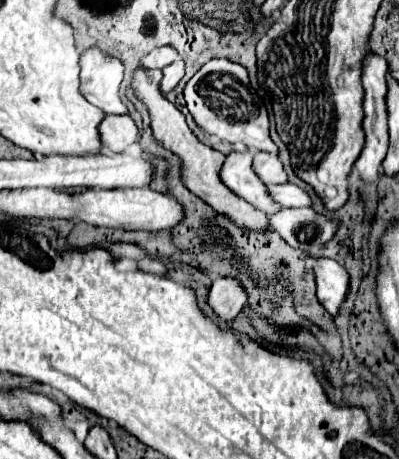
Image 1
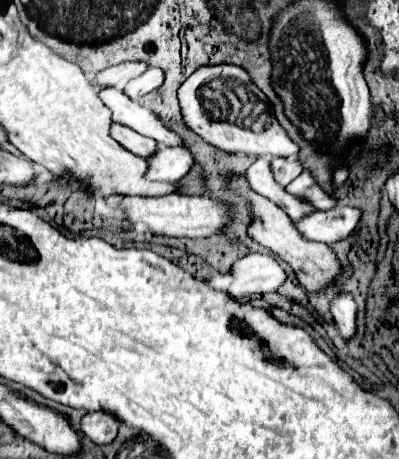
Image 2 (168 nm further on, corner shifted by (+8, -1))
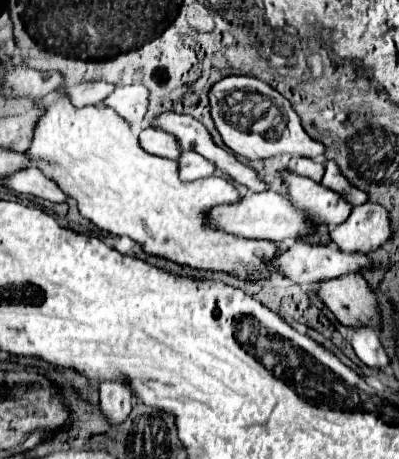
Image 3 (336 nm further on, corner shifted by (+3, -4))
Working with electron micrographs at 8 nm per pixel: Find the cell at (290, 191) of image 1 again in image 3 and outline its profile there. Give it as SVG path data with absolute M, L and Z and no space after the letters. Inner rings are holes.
M327 162L327 168L325 168L325 176L321 180L323 186L329 186L331 190L343 194L349 202L353 202L353 206L359 206L359 204L365 204L369 200L369 194L365 194L363 190L357 190L357 186L353 186L339 170L339 166L335 162Z

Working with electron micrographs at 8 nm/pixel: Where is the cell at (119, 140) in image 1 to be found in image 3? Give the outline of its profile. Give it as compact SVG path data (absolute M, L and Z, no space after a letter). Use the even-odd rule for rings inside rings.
M155 128L143 130L139 134L139 144L149 154L155 154L161 158L177 160L181 154L181 146L177 146L177 138L173 138L173 134L165 134L165 130L155 130Z

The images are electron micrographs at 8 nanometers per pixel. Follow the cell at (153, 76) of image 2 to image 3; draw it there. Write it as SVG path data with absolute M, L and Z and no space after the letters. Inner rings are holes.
M141 84L119 86L101 102L101 106L113 108L131 126L135 122L141 122L143 116L145 116L145 110L147 110L147 88L141 86Z

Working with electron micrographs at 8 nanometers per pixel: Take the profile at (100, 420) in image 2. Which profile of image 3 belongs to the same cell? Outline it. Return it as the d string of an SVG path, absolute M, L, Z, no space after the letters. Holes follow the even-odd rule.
M101 382L99 384L99 394L101 394L101 410L103 416L111 424L123 422L133 406L133 390L125 386L125 382Z

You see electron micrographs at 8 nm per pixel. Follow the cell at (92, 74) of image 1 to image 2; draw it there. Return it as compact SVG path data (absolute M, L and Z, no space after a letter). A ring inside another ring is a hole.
M100 87L98 95L100 95L100 101L112 111L114 123L126 125L126 127L138 131L140 135L146 135L158 143L168 145L168 147L176 147L182 143L182 139L176 133L172 133L152 111L138 107L138 103L134 103L120 89Z

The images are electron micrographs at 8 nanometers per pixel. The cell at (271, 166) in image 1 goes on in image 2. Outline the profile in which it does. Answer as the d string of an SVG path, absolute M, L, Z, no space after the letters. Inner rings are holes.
M272 159L272 175L276 175L278 183L288 185L292 179L296 179L302 173L302 165L296 159Z

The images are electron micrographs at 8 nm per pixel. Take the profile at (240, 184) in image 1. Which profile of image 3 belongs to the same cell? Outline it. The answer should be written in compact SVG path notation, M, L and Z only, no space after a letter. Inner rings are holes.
M283 172L283 178L289 184L289 196L293 202L317 218L321 224L325 222L327 226L337 226L349 218L353 206L347 202L347 198L341 198L341 194L335 194L323 184L301 178L297 174Z

